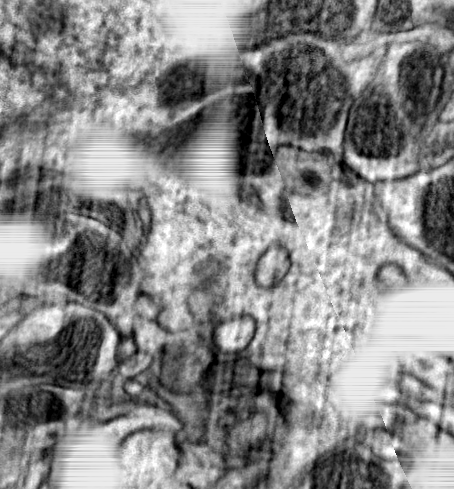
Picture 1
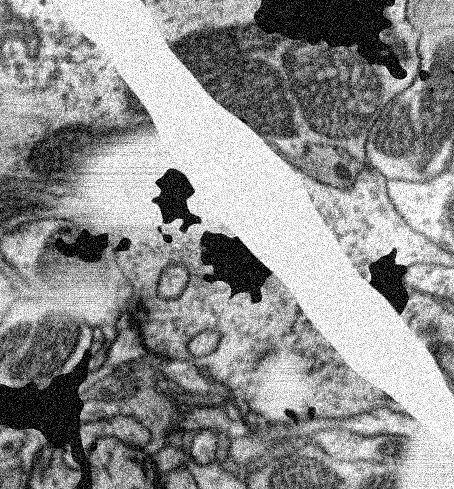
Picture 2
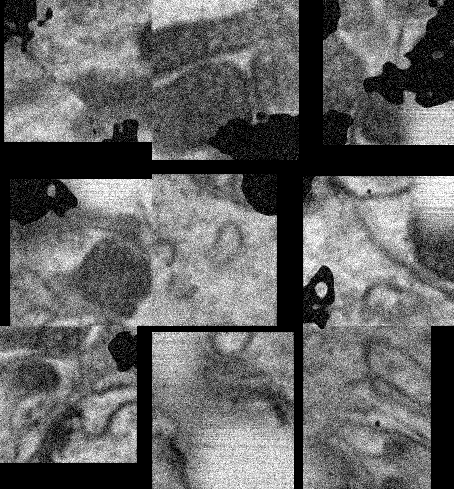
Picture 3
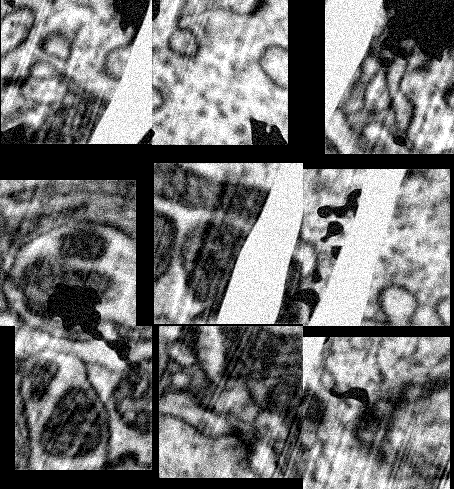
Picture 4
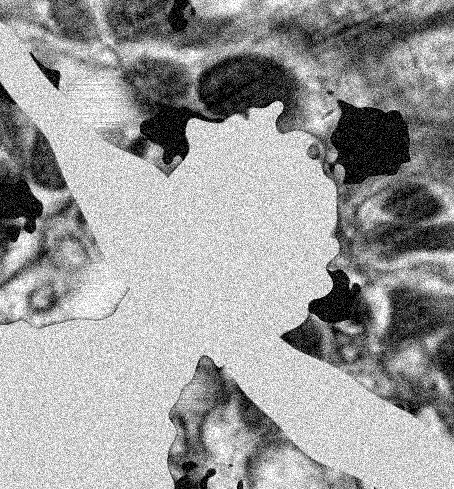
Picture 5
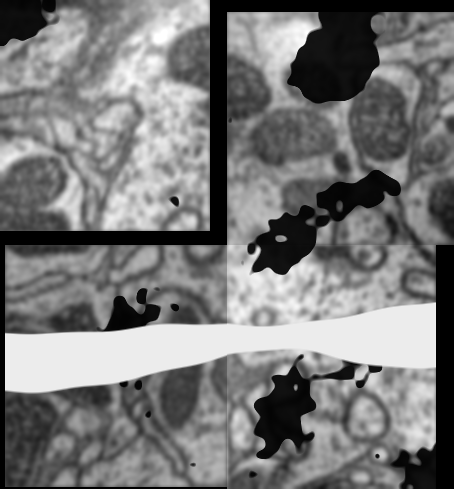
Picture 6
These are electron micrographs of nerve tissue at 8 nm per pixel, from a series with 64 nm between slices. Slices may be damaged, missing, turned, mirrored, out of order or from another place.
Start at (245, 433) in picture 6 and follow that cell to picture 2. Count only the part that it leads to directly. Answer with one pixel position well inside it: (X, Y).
(204, 449)

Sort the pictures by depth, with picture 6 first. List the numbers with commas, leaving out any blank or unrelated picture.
6, 5, 4, 1, 3, 2

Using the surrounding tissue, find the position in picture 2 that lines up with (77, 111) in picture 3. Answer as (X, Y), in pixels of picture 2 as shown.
(36, 142)

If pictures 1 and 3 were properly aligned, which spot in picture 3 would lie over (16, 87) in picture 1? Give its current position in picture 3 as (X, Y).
(27, 62)

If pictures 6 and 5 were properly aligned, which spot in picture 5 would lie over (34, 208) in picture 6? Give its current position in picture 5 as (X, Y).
(412, 222)

